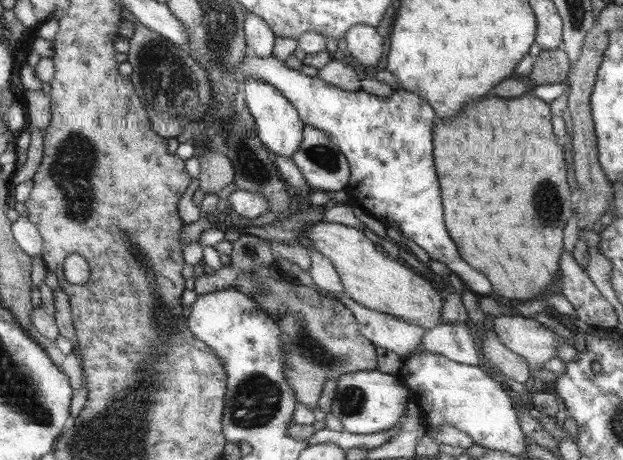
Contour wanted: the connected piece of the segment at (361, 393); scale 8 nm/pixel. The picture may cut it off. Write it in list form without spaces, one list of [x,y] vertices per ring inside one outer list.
[[[363,370],[337,378],[332,413],[343,424],[345,431],[352,434],[374,434],[386,431],[398,424],[406,414],[404,406],[410,402],[411,389],[403,380],[392,373]]]

